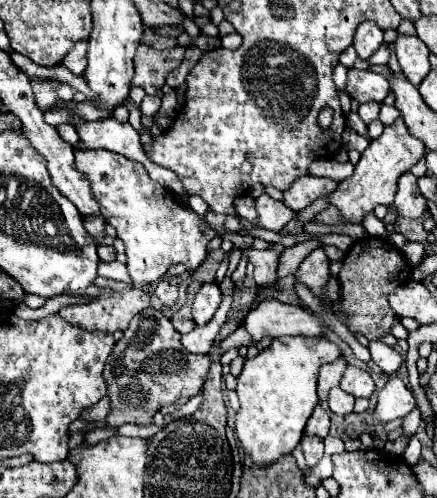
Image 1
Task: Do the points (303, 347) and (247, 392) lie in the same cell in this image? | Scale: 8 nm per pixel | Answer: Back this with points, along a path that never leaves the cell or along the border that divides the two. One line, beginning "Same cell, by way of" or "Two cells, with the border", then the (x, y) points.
Same cell, by way of (251, 392)

